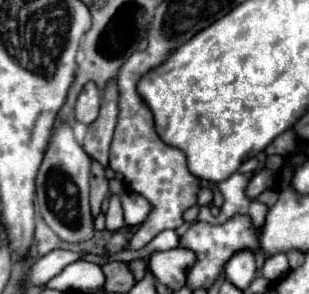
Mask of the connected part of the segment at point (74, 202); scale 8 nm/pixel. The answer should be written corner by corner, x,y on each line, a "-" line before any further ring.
60,123
52,135
52,143
46,149
44,161
36,177
36,195
40,213
46,225
66,243
84,243
94,237
94,217
88,201
88,179
90,179
90,157
82,145
74,139
70,125

